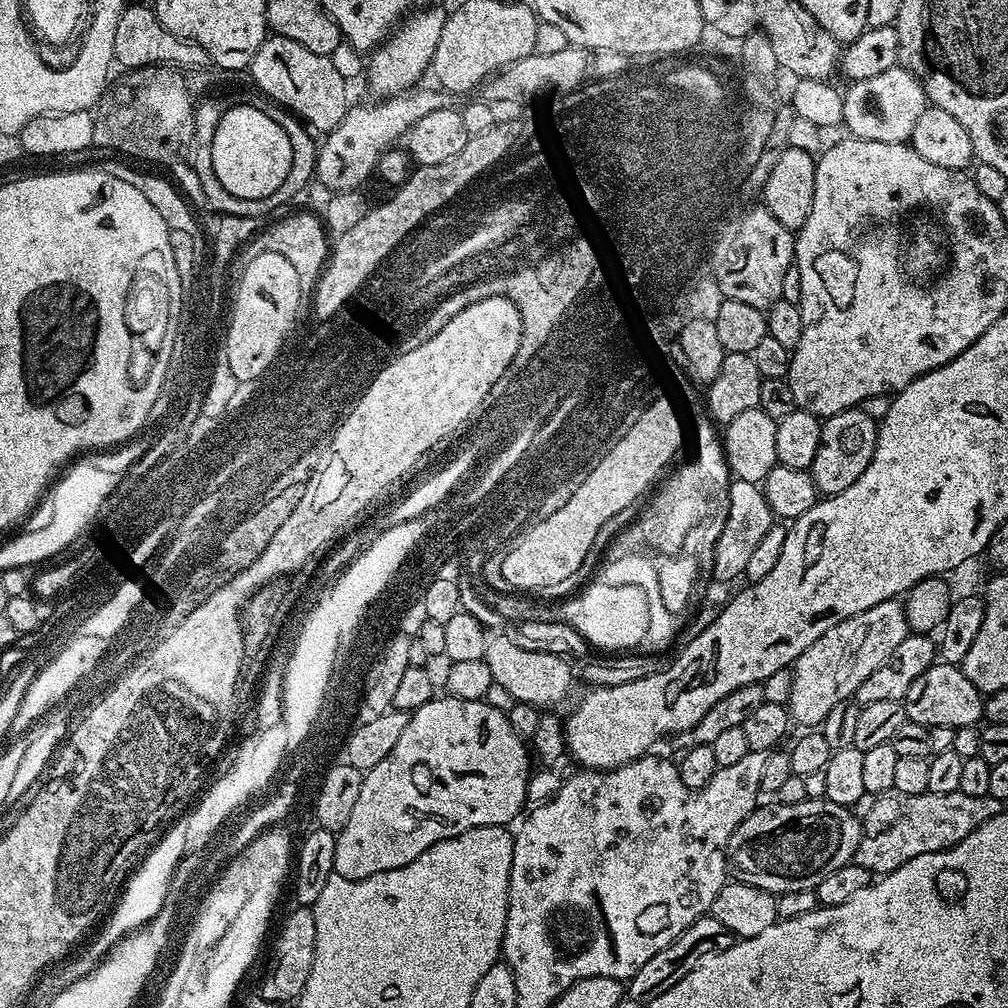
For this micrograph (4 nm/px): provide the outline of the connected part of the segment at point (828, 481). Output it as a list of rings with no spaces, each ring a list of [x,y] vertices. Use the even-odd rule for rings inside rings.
[[[859,407],[827,417],[821,423],[818,452],[814,454],[810,469],[812,482],[821,497],[842,494],[846,486],[854,486],[854,482],[862,478],[862,470],[866,470],[866,466],[870,466],[872,461],[877,427],[877,421],[871,420]]]

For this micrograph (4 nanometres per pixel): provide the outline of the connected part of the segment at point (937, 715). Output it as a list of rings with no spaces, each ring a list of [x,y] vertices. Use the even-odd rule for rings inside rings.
[[[943,662],[931,664],[925,672],[918,674],[918,678],[910,682],[910,688],[906,690],[902,701],[905,717],[929,730],[959,730],[968,728],[971,724],[979,725],[984,715],[984,702],[985,697],[974,686],[974,682],[966,678],[963,667]]]

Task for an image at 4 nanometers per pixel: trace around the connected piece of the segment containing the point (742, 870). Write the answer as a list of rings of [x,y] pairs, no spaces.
[[[806,799],[797,804],[773,803],[773,808],[757,807],[734,830],[728,840],[726,860],[736,871],[735,879],[741,884],[749,884],[773,894],[790,890],[815,890],[818,882],[834,870],[849,863],[856,855],[862,829],[843,804],[835,804],[825,799]]]

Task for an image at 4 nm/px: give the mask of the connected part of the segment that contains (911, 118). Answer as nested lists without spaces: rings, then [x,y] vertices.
[[[897,66],[890,70],[882,70],[882,74],[874,74],[874,78],[866,78],[865,80],[858,80],[847,85],[847,90],[843,93],[843,127],[848,127],[853,137],[857,140],[869,140],[870,142],[890,142],[891,144],[908,144],[912,138],[912,131],[914,126],[918,126],[918,118],[922,118],[922,114],[929,108],[928,95],[925,94],[923,86],[920,85],[920,79],[918,79],[912,72],[909,72],[907,68],[903,66]]]

